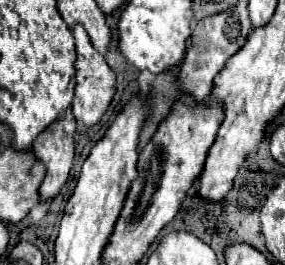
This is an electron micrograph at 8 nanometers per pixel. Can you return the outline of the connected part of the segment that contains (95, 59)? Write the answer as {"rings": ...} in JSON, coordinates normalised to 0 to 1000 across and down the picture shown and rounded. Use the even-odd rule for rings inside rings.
{"rings":[[[263,98],[256,136],[263,136],[263,181],[270,181],[270,226],[263,226],[270,325],[263,325],[263,370],[256,370],[249,408],[256,408],[256,438],[270,453],[284,453],[298,475],[326,475],[375,423],[375,408],[404,362],[404,279],[375,249],[368,219],[319,174],[319,151],[312,151],[305,121],[291,113],[291,98]]]}

